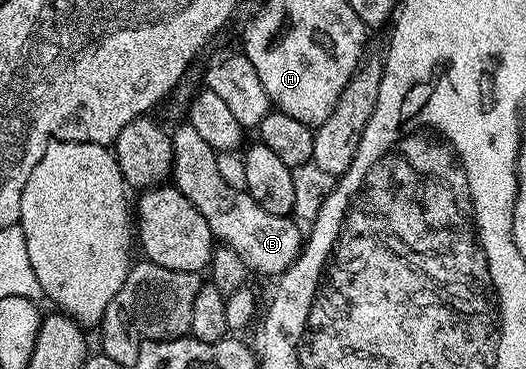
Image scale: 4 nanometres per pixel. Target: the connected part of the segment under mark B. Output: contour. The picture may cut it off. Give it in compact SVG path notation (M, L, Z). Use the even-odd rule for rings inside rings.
M181 124L177 131L172 131L171 137L173 139L172 185L176 186L179 192L183 192L183 196L187 196L187 200L191 200L191 204L203 216L203 220L207 220L214 239L239 253L239 258L247 264L252 273L259 272L269 276L274 275L274 277L284 274L301 253L303 230L301 234L300 228L302 229L302 227L292 217L271 216L271 212L263 212L263 208L259 208L259 204L255 204L255 200L249 195L248 190L231 188L231 184L227 184L227 180L223 180L222 174L219 173L218 151L213 150L211 144L207 144L207 140L203 140L203 136L199 136L199 132L195 132L195 128Z

